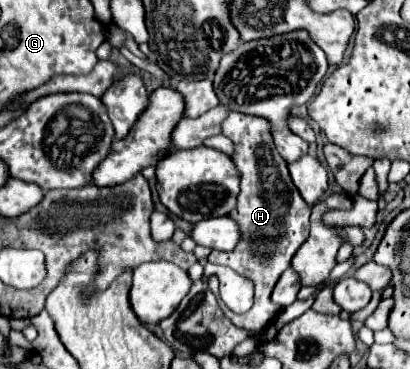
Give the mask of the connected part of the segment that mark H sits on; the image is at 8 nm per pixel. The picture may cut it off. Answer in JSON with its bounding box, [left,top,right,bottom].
[208,111,310,331]

